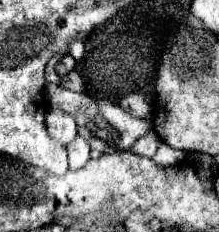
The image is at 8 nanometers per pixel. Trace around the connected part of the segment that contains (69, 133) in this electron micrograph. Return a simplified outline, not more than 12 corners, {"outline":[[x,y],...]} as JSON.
{"outline":[[50,107],[46,129],[68,145],[76,137],[76,121],[62,107]]}

